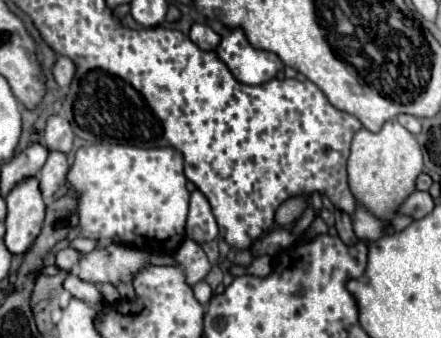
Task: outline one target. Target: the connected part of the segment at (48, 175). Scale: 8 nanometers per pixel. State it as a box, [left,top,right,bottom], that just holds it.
[38,153,68,199]

